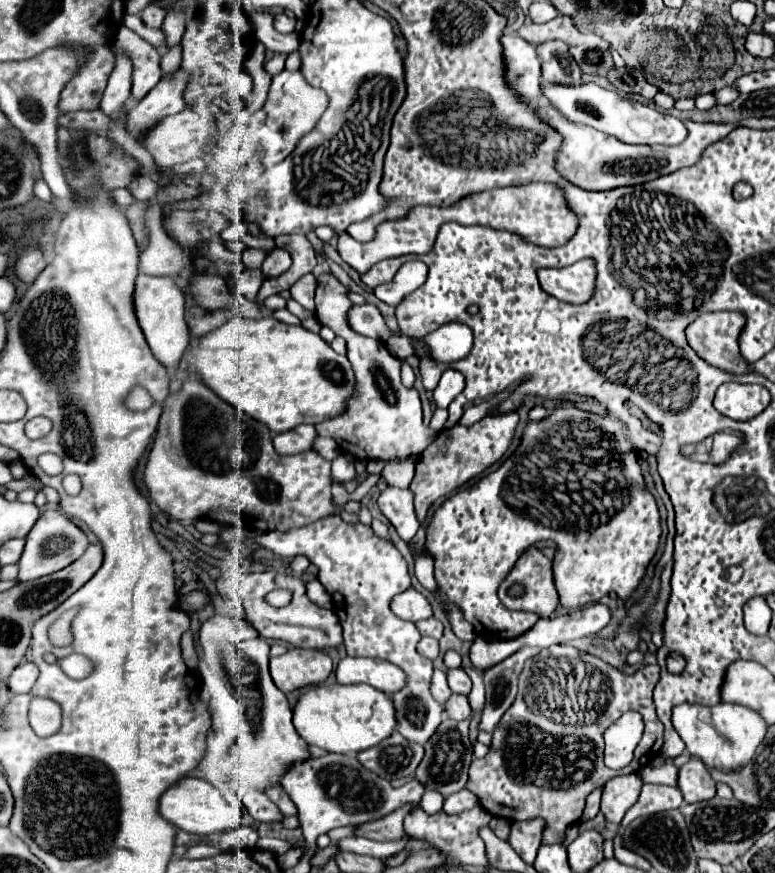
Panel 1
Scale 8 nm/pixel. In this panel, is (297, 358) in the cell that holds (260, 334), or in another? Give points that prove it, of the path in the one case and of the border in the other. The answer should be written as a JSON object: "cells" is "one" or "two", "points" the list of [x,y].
{"cells":"one","points":[[274,350]]}

